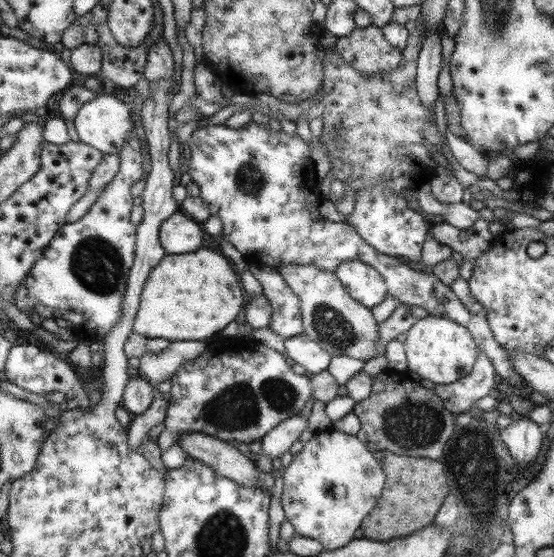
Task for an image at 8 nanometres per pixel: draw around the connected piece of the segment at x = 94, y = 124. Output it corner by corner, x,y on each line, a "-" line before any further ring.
99,92
91,101
80,106
72,121
77,138
104,155
117,154
124,143
128,142
128,134
132,132
132,122
126,104
112,95

